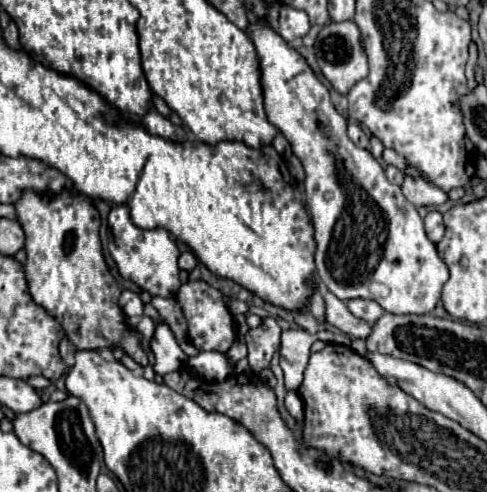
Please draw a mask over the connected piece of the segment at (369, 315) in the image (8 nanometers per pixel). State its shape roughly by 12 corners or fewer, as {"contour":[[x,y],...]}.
{"contour":[[355,298],[347,308],[369,326],[377,322],[383,308],[375,300]]}

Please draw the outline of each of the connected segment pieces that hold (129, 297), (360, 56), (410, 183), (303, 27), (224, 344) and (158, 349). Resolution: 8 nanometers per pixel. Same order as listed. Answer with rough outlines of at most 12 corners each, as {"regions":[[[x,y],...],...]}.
{"regions":[[[123,290],[119,306],[127,318],[143,316],[137,292]],[[329,22],[317,64],[341,94],[367,76],[355,22]],[[405,176],[401,192],[415,208],[447,202],[423,178]],[[279,8],[279,36],[303,38],[311,24],[303,10]],[[203,280],[175,300],[197,350],[231,348],[235,320],[223,294]],[[165,322],[155,328],[151,350],[159,376],[183,370],[187,356]]]}

